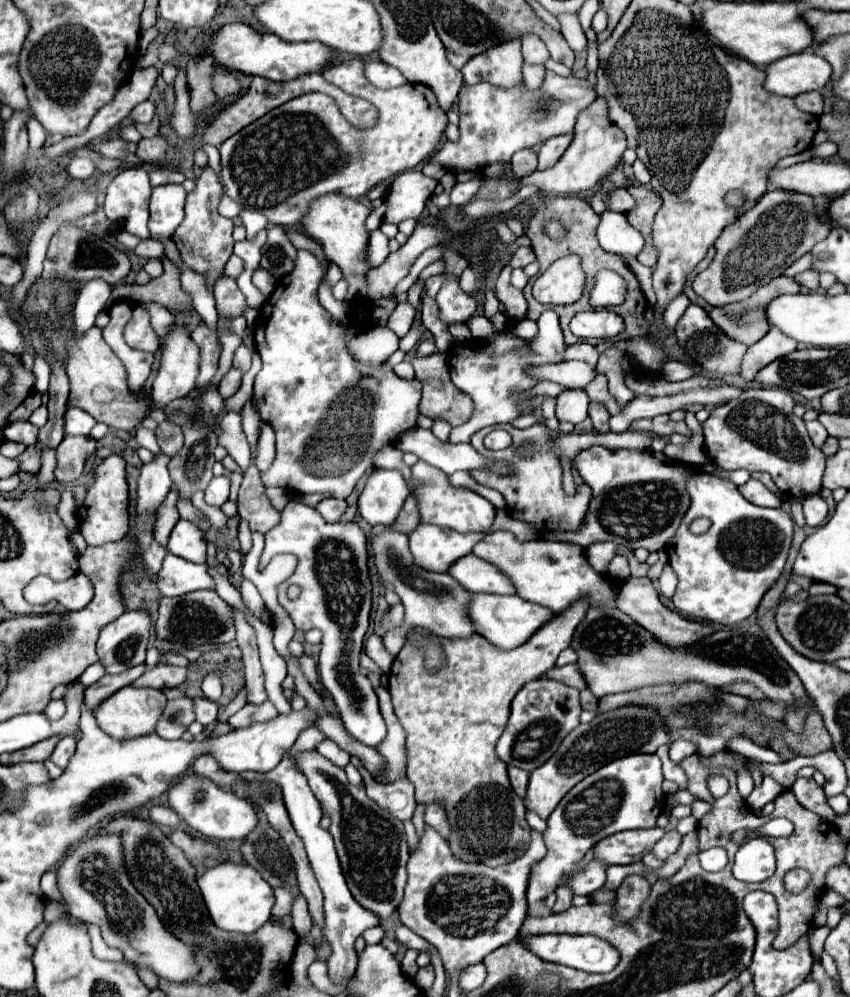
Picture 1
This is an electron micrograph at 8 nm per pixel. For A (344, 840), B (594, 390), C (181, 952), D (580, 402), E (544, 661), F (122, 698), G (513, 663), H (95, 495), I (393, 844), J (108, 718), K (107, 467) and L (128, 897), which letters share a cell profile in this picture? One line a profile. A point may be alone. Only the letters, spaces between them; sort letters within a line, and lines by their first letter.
A I
B
C L
D
E G
F J
H K

